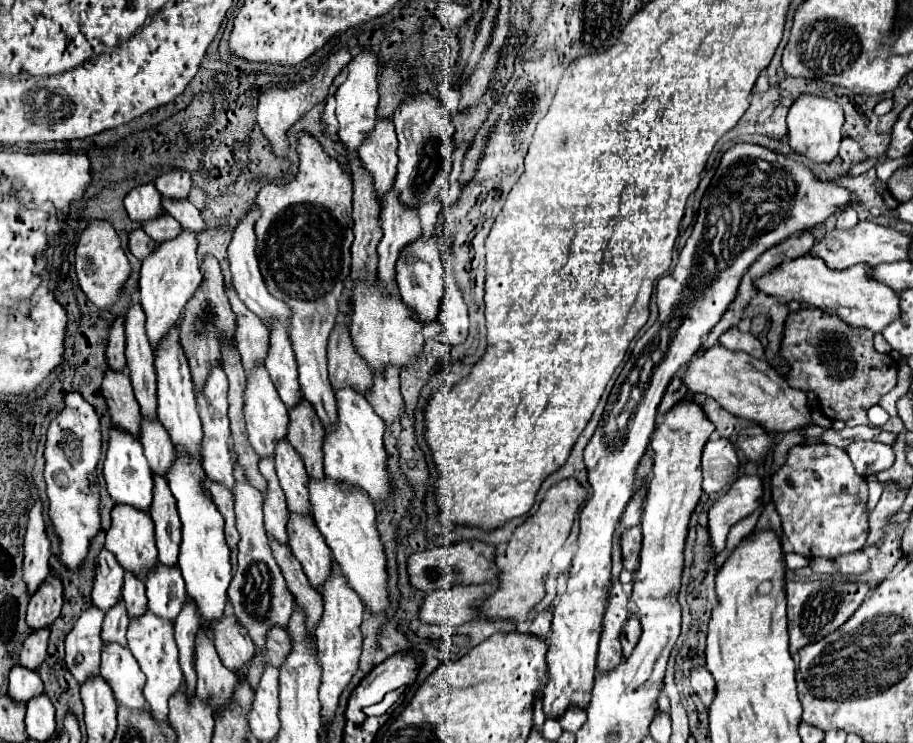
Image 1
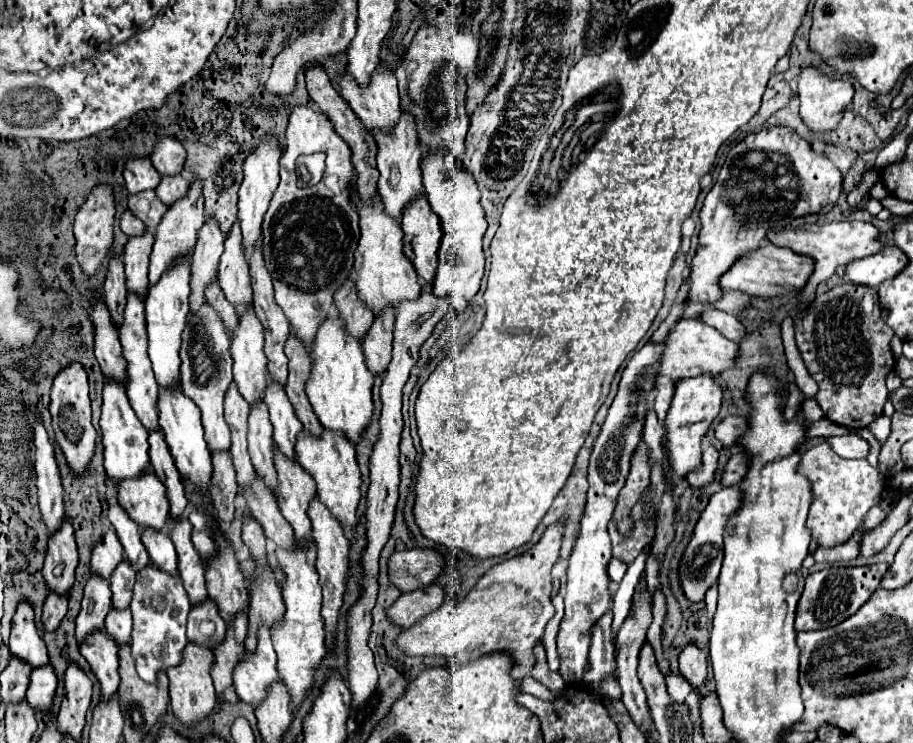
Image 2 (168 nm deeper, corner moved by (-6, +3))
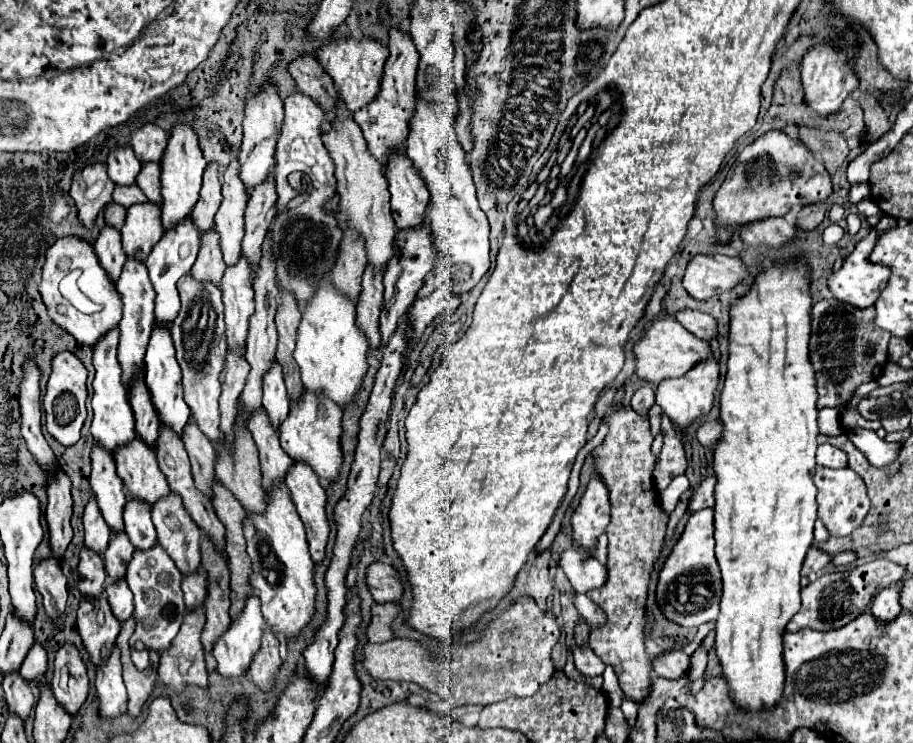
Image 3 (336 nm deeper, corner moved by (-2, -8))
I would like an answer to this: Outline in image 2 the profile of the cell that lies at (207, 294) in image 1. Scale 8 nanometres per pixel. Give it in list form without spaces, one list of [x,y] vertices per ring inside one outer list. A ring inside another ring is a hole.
[[[208,219],[200,229],[200,237],[192,255],[192,293],[190,293],[190,311],[198,313],[200,307],[206,303],[204,291],[206,287],[216,281],[216,265],[224,251],[224,235],[218,229],[214,219]]]

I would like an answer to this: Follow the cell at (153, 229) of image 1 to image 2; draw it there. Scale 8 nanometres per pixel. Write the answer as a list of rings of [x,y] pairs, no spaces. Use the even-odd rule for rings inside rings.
[[[142,191],[128,197],[128,209],[146,223],[150,233],[156,233],[156,225],[162,221],[168,205],[164,205],[154,191]]]

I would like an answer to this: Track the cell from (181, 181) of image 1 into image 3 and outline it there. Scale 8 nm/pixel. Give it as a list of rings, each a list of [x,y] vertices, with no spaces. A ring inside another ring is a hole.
[[[144,122],[140,128],[132,130],[130,144],[142,162],[160,162],[166,148],[166,132],[154,122]]]

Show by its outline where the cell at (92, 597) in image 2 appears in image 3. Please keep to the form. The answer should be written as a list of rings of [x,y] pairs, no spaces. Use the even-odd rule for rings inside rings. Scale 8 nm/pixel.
[[[82,546],[80,550],[80,560],[78,560],[78,590],[84,596],[102,596],[102,586],[106,582],[106,572],[104,572],[104,562],[98,552],[92,552],[90,548]]]

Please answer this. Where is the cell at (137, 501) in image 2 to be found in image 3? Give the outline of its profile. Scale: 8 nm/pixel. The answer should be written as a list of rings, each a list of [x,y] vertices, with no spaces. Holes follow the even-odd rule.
[[[136,436],[132,444],[124,444],[124,448],[116,448],[116,466],[118,476],[124,480],[126,490],[148,504],[154,504],[158,498],[170,492],[166,476],[160,472],[156,462],[156,452]]]

